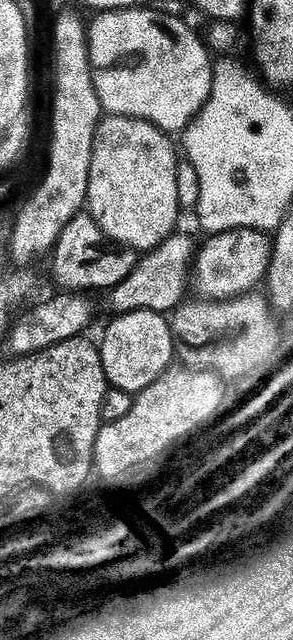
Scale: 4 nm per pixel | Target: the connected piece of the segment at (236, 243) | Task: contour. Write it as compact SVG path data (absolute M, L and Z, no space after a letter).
M230 229L226 233L215 233L206 246L201 246L192 266L192 289L204 301L231 301L237 297L255 292L265 282L266 272L270 269L270 260L274 254L273 240L261 229Z

